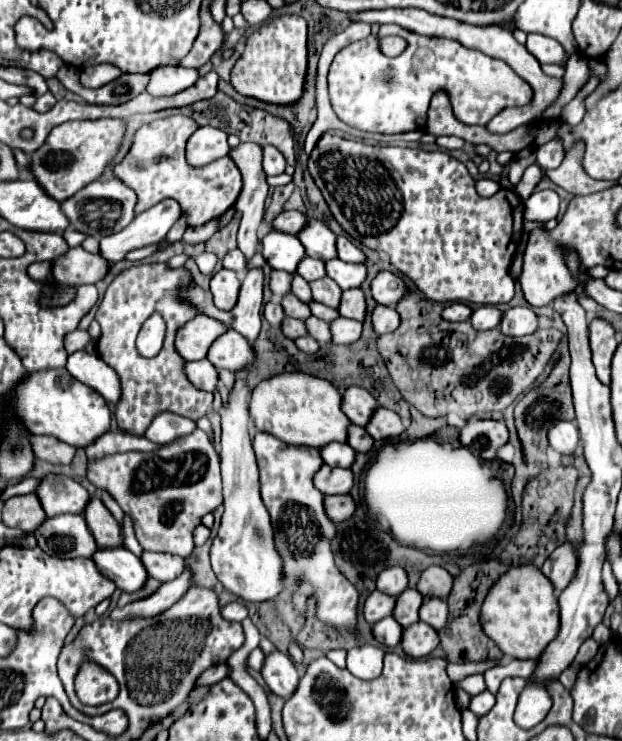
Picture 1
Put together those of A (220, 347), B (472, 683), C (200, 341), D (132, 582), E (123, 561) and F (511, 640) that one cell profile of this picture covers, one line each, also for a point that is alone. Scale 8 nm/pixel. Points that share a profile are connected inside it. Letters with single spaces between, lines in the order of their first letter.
A
B
C
D E
F

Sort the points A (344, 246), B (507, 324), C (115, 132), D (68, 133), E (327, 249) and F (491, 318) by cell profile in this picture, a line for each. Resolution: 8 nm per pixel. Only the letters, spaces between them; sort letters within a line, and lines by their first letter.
A
B
C D
E
F

